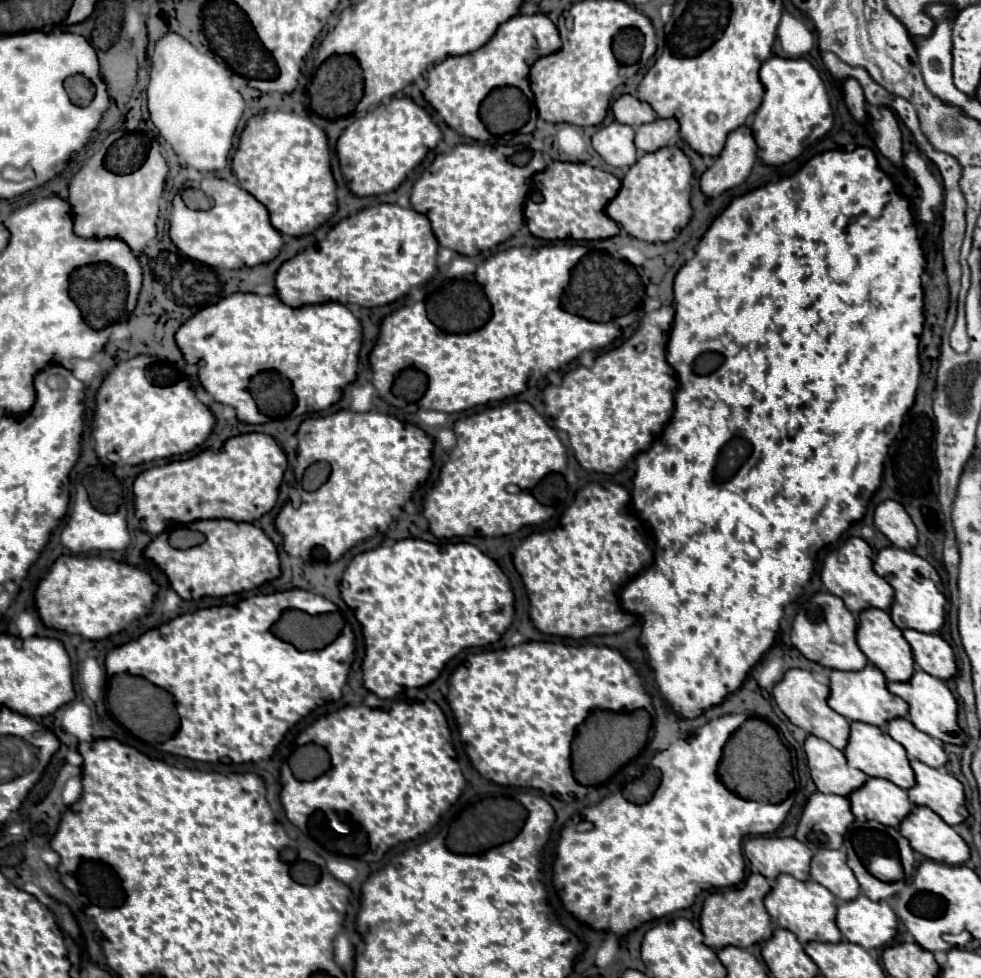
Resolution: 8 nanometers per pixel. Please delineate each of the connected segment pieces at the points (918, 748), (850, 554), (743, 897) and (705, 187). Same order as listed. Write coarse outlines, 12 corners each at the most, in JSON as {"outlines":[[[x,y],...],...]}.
{"outlines":[[[893,718],[887,734],[911,758],[931,768],[947,762],[941,744],[907,718]],[[849,538],[827,554],[825,588],[851,612],[889,610],[893,588],[873,572],[873,550]],[[771,882],[743,886],[707,896],[705,944],[747,948],[771,936],[763,906]],[[747,126],[733,130],[699,186],[717,198],[741,186],[757,158]]]}

